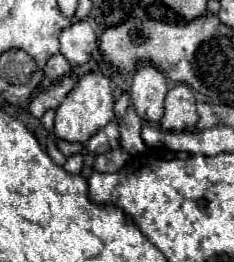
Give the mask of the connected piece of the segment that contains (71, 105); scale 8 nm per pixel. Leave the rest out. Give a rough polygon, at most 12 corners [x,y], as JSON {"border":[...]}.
{"border":[[87,72],[55,114],[55,136],[87,142],[115,118],[109,78]]}

